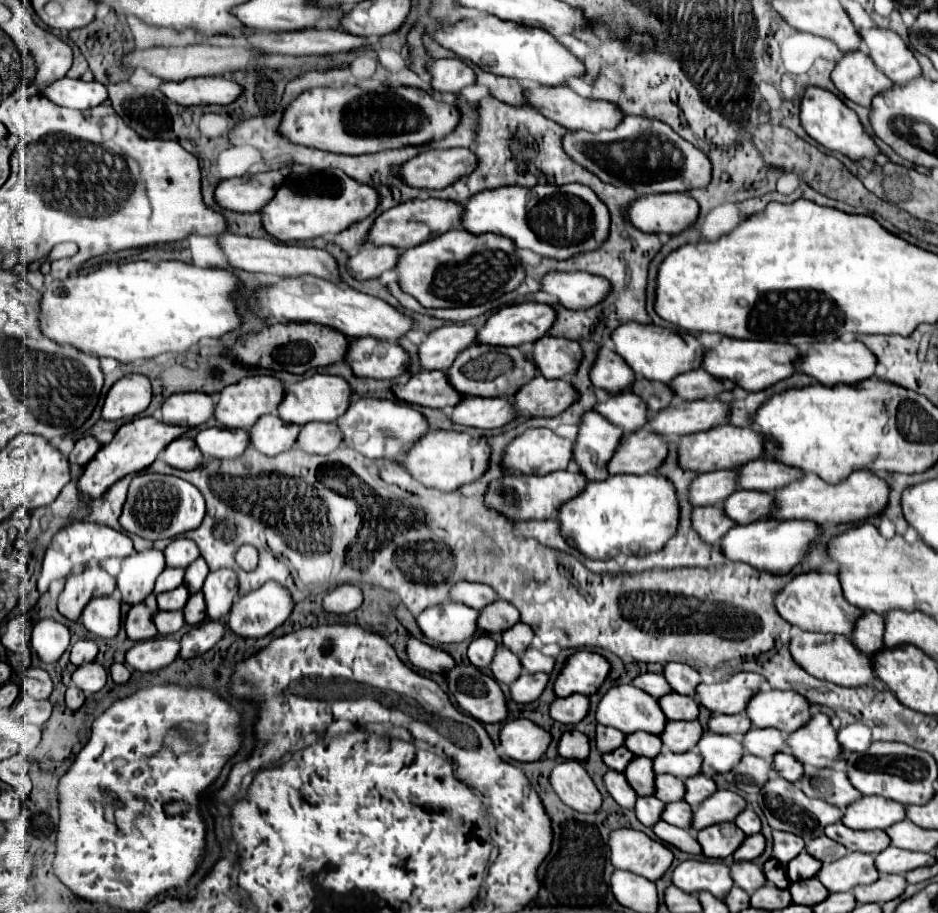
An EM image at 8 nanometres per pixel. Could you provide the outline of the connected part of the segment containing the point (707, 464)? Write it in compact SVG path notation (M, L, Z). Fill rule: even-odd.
M721 425L699 433L689 433L681 437L679 447L679 467L693 473L707 473L717 469L737 469L747 461L753 461L763 455L763 439L759 433L755 433L749 427L733 427L733 425Z

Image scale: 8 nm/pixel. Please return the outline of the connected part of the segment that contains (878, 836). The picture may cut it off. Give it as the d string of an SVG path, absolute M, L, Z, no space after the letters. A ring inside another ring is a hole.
M835 823L825 827L825 835L833 841L847 847L847 851L861 851L861 853L879 853L891 845L885 831L853 831L843 823Z

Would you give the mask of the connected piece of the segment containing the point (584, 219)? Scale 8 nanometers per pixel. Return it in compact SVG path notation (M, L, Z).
M571 183L571 185L563 185L563 187L535 185L533 189L499 187L499 189L485 189L485 191L473 195L473 199L469 199L465 203L459 223L461 223L461 229L465 229L473 235L495 233L495 235L509 237L517 247L531 249L533 253L537 253L541 257L569 259L579 253L595 251L597 247L601 247L605 243L607 233L609 233L609 211L589 187L583 187L579 183Z

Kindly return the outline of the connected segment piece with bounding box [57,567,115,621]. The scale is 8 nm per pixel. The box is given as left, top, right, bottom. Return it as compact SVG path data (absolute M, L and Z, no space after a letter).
M87 567L79 575L67 577L65 589L57 599L57 609L63 617L77 621L91 597L105 597L115 591L115 579L101 567Z

